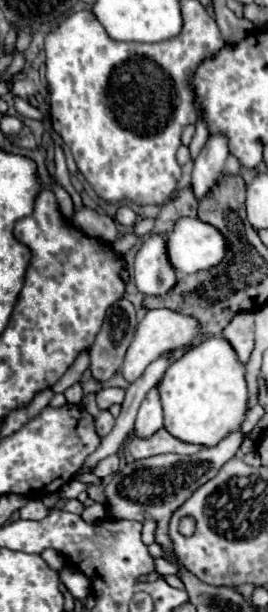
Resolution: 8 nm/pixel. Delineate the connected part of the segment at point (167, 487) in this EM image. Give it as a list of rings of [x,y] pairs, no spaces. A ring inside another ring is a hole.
[[[238,430],[226,436],[226,440],[218,442],[214,448],[200,450],[192,456],[160,454],[160,456],[150,456],[150,458],[126,464],[120,472],[114,474],[112,482],[108,482],[104,488],[110,518],[126,518],[126,520],[138,520],[138,522],[144,522],[144,518],[154,518],[158,522],[156,542],[162,544],[164,548],[172,548],[172,542],[168,536],[168,520],[172,512],[178,506],[182,506],[198,486],[214,478],[222,468],[222,464],[226,464],[226,460],[230,460],[240,452],[242,442],[244,442],[244,436]]]

